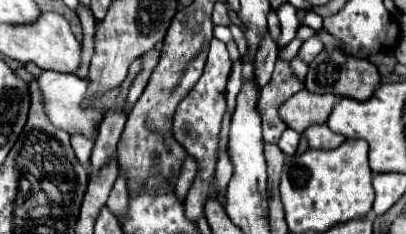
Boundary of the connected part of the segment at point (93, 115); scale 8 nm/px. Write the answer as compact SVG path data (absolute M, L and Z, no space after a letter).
M25 65L27 71L31 71L35 75L35 79L39 81L41 85L41 91L43 91L43 97L45 97L45 109L47 109L47 115L51 117L53 125L67 131L67 133L83 133L87 137L95 137L97 135L97 127L101 123L101 119L105 117L105 113L109 111L109 107L115 103L117 95L119 95L119 89L113 89L109 93L105 93L103 97L97 97L93 107L91 109L81 109L81 101L85 97L85 91L89 87L89 81L87 79L79 79L75 73L57 73L57 71L43 71L35 65Z

